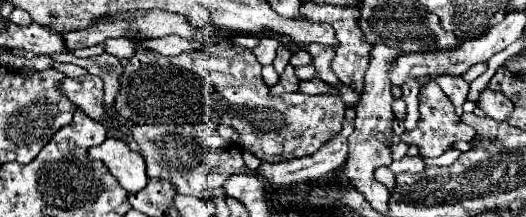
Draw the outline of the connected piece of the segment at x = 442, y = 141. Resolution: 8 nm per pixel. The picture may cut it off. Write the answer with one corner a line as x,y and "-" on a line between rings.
433,80
425,82
423,88
421,88
419,113
417,128
401,138
407,144
417,144
419,146
419,156
441,156
445,150
449,150
451,144
455,144
459,140
469,142
475,136
475,130
471,126
461,124
459,116
455,114
453,104
449,102
449,98
443,94
443,90
439,90
439,86

